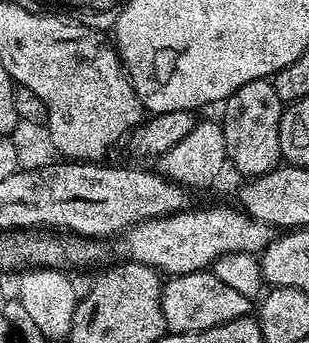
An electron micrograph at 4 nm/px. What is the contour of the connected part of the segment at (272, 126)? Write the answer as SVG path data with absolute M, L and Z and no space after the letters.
M257 78L243 86L227 98L221 107L222 131L226 156L231 167L235 166L242 176L257 176L275 170L283 161L280 152L280 120L284 103L276 96L273 81Z

